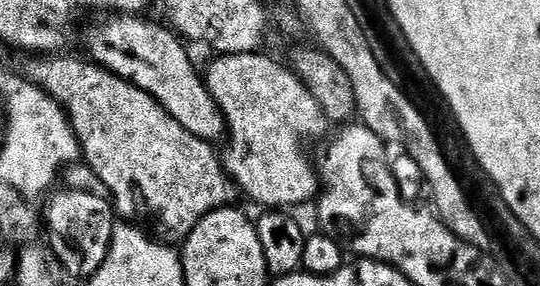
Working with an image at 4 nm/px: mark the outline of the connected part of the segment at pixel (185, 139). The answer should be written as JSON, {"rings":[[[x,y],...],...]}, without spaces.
{"rings":[[[42,54],[24,69],[26,79],[32,81],[37,88],[42,88],[57,104],[62,105],[70,124],[74,128],[74,133],[78,139],[78,146],[81,155],[84,157],[85,163],[90,169],[99,176],[100,182],[107,187],[109,195],[112,197],[112,203],[116,209],[117,215],[122,218],[137,218],[139,221],[151,220],[154,223],[152,232],[159,241],[165,242],[171,246],[178,246],[185,241],[186,236],[192,231],[202,219],[208,214],[212,214],[218,208],[224,208],[235,203],[234,199],[239,199],[240,193],[226,173],[223,161],[214,153],[215,145],[213,143],[196,138],[192,134],[188,134],[188,130],[184,130],[184,126],[180,126],[180,122],[176,122],[176,118],[172,118],[172,114],[168,114],[154,99],[151,98],[144,90],[137,88],[135,84],[129,84],[124,78],[120,78],[115,72],[109,72],[102,65],[91,62],[89,59],[77,60],[74,56],[66,56],[67,54]]]}

